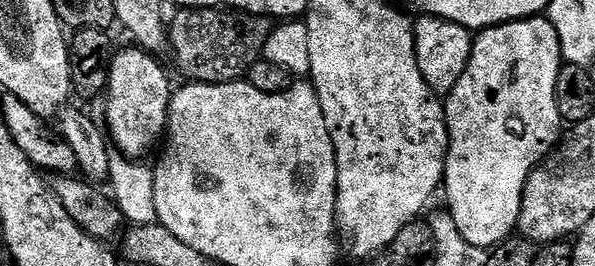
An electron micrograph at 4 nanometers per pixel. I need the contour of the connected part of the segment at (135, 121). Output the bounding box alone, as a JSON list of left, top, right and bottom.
[104,46,172,161]

